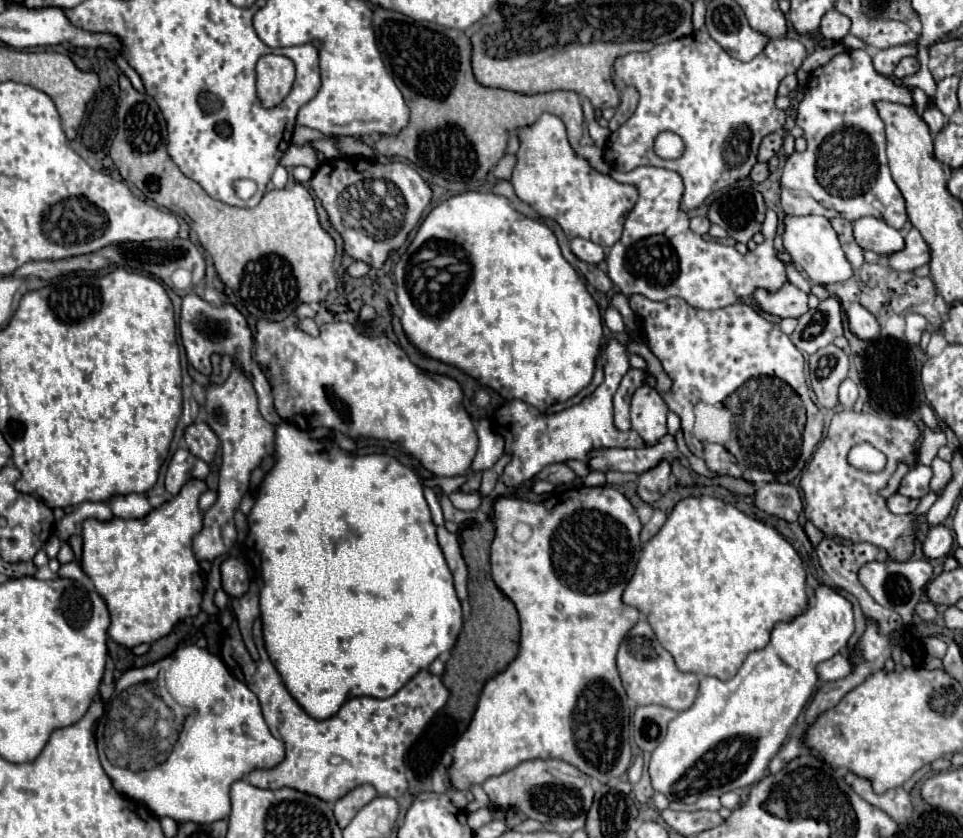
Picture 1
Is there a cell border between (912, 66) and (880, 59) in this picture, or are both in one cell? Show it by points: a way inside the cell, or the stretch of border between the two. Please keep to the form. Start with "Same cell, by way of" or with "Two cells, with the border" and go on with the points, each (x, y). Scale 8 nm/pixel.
Two cells, with the border (892, 76), (893, 71), (896, 69), (896, 66), (899, 64), (899, 61), (903, 59), (903, 57), (915, 55)

